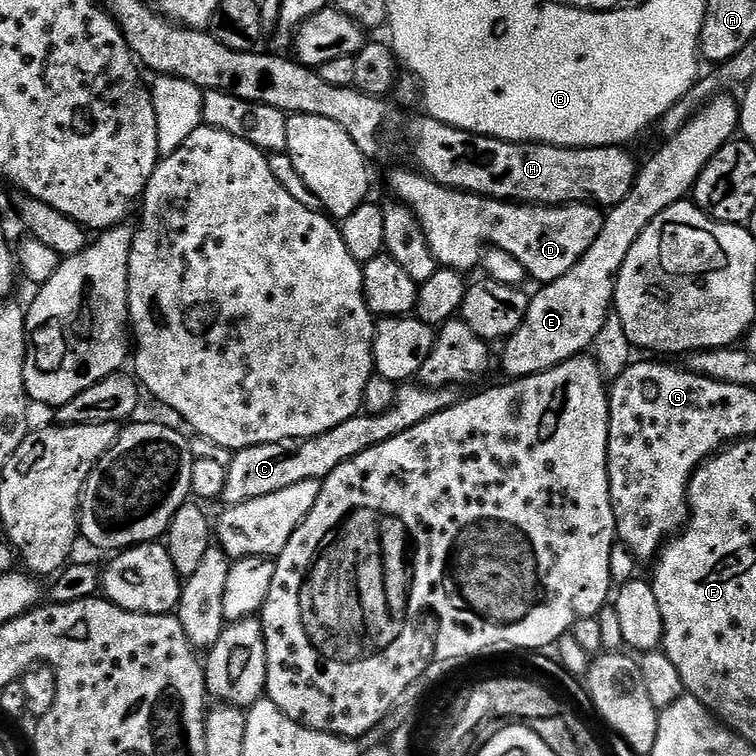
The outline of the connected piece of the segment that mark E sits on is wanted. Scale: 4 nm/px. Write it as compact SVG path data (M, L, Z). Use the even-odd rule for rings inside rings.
M732 94L718 95L697 110L692 120L686 122L682 130L678 130L678 134L667 137L663 141L664 145L645 164L643 161L642 167L636 173L636 181L630 194L626 194L622 202L607 209L604 225L594 246L590 246L590 250L586 250L586 254L582 254L580 261L569 272L562 274L562 278L543 285L539 289L541 292L529 299L526 318L522 326L518 326L515 334L509 336L503 345L503 348L505 347L504 368L509 372L507 374L509 377L519 378L545 372L548 368L558 366L570 358L587 353L593 347L595 339L598 338L598 332L602 330L608 314L613 311L616 279L622 270L622 262L626 262L626 254L630 254L630 246L638 242L642 230L646 230L646 226L650 226L650 222L654 222L654 218L658 218L662 210L674 206L680 200L689 199L702 170L706 170L710 158L714 158L714 154L718 154L718 150L722 150L722 146L726 146L729 140L737 135L739 127L740 105L737 97Z

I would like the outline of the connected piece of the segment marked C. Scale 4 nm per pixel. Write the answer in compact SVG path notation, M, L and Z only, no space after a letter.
M404 382L397 387L394 406L390 406L386 414L358 414L334 426L334 430L321 436L312 436L309 440L286 440L283 444L243 448L233 455L228 464L223 503L231 506L250 502L254 498L266 498L266 494L278 494L278 490L286 490L286 486L294 486L307 480L323 482L331 472L338 470L338 466L342 466L342 462L410 430L410 426L418 426L418 422L457 403L456 392L455 387L425 388L419 382Z

